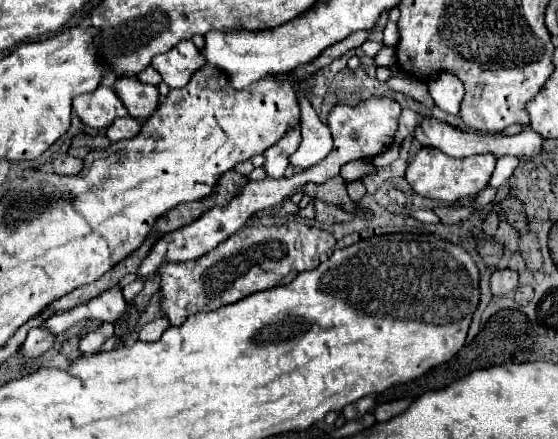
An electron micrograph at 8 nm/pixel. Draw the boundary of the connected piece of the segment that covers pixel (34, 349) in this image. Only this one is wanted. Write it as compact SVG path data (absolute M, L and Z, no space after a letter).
M32 328L20 350L22 350L24 358L38 358L40 354L44 354L50 348L52 342L54 342L54 336L48 330Z

